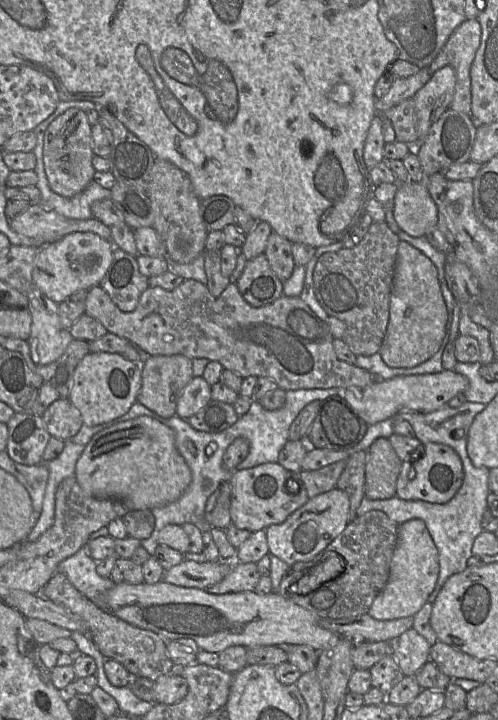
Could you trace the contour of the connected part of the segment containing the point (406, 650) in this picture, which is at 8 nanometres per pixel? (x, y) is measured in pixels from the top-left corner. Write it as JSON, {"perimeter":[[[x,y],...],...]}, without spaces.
{"perimeter":[[[414,629],[405,631],[391,644],[391,655],[405,676],[414,677],[430,660],[431,645]]]}

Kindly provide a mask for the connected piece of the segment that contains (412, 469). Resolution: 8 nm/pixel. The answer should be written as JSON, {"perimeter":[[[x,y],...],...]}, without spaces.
{"perimeter":[[[430,442],[424,444],[419,456],[402,462],[396,481],[396,497],[403,500],[423,500],[434,504],[445,504],[460,489],[463,476],[463,466],[458,454],[447,445]]]}

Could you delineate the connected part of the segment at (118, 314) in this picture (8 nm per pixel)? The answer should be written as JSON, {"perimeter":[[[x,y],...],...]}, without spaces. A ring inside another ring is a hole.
{"perimeter":[[[185,279],[177,288],[165,290],[148,287],[131,312],[121,311],[98,285],[87,291],[85,314],[99,321],[108,332],[126,339],[150,356],[183,355],[190,359],[216,361],[243,379],[251,376],[274,380],[284,391],[365,387],[377,378],[369,371],[337,358],[334,337],[327,323],[319,318],[300,297],[283,296],[262,307],[253,307],[242,297],[236,283],[230,283],[220,296],[214,297],[206,284]]]}

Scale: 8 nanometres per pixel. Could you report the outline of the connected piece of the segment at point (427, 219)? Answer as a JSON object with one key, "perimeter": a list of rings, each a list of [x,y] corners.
{"perimeter":[[[398,183],[394,197],[393,216],[405,233],[422,237],[437,223],[437,207],[424,183]]]}

